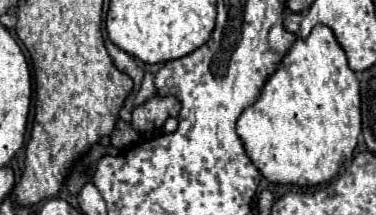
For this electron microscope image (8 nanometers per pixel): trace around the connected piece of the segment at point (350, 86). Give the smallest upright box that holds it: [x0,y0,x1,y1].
[236,25,360,185]

